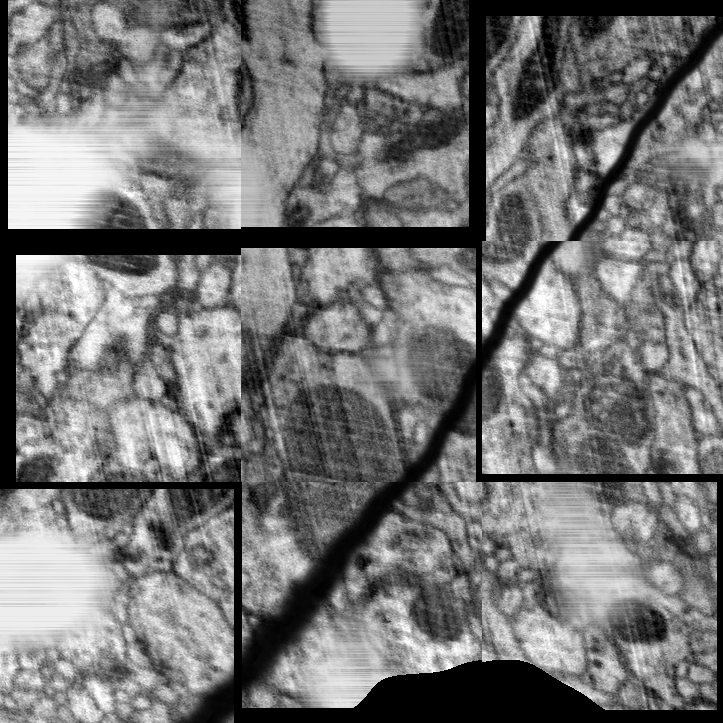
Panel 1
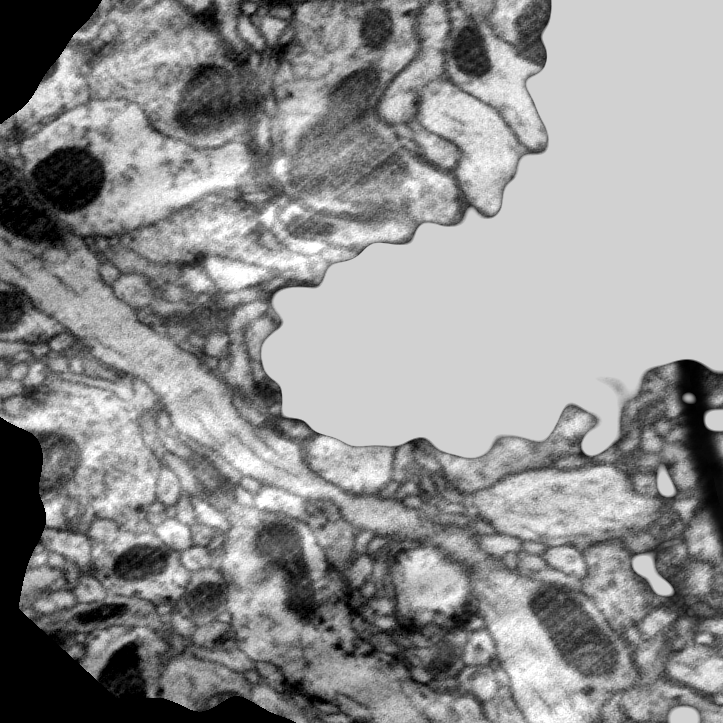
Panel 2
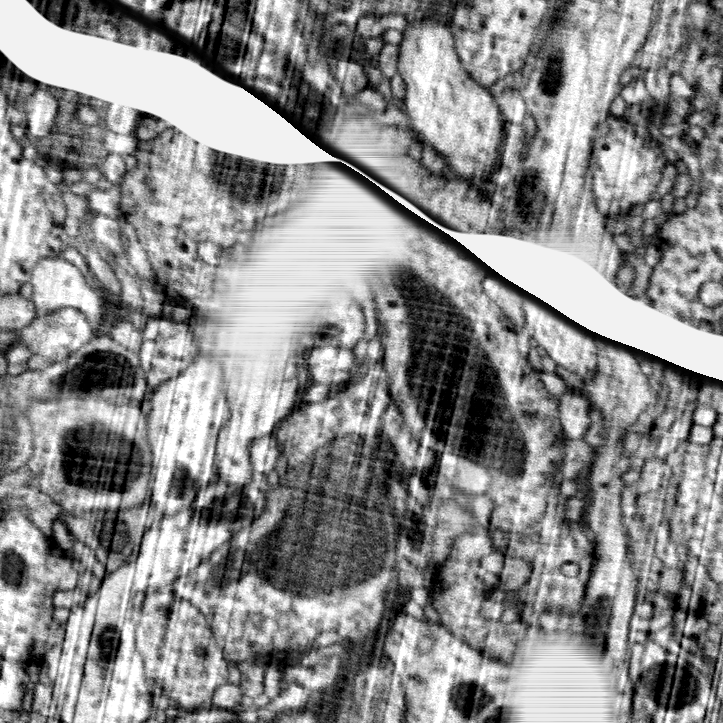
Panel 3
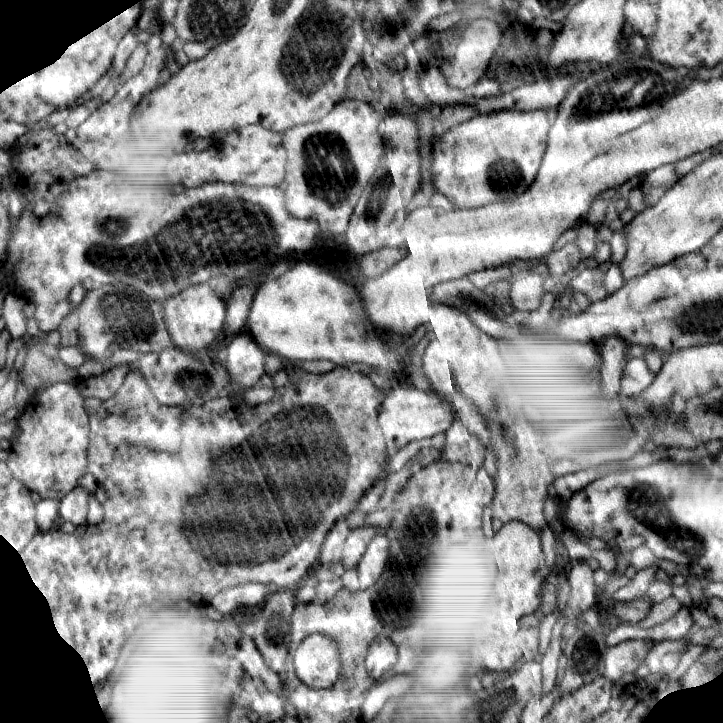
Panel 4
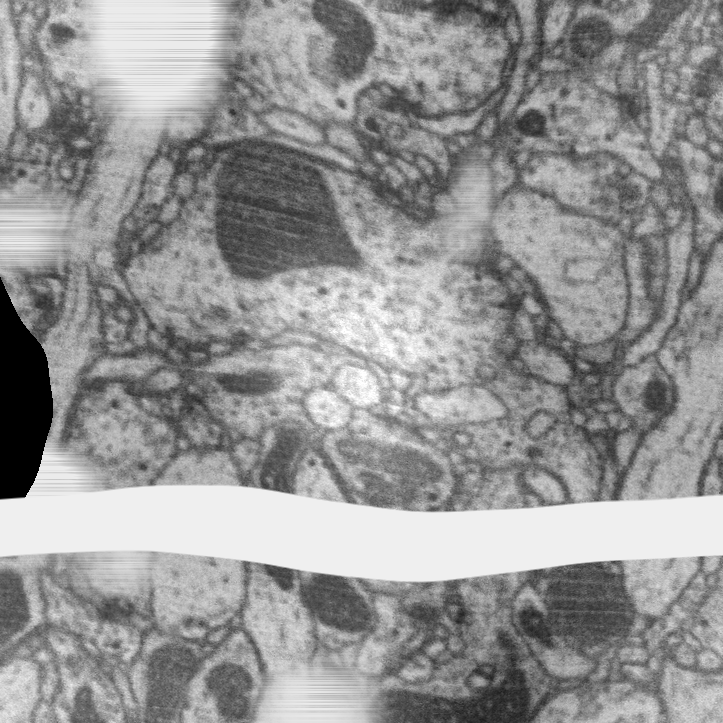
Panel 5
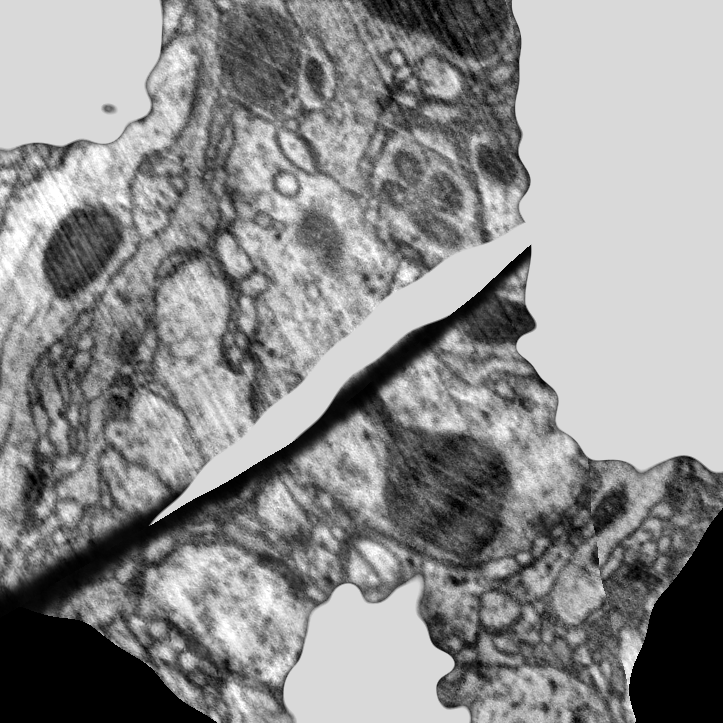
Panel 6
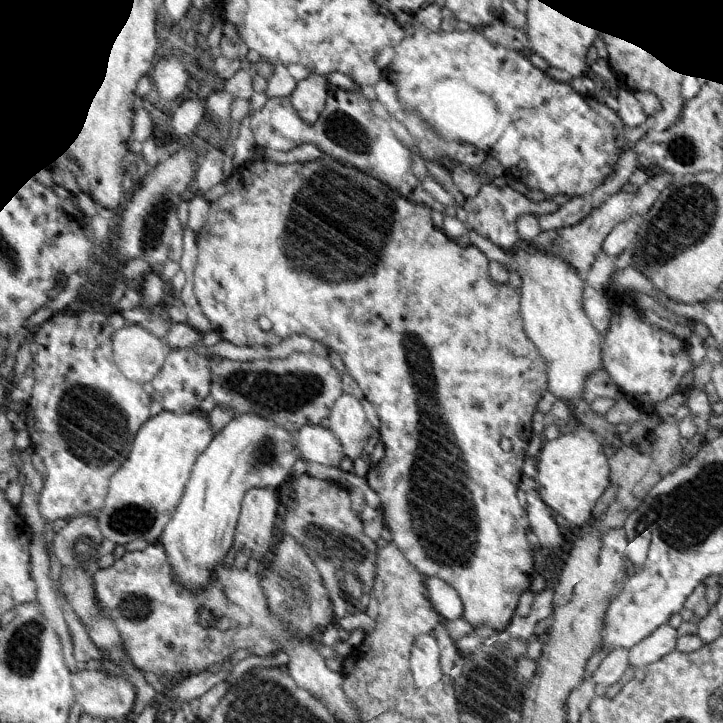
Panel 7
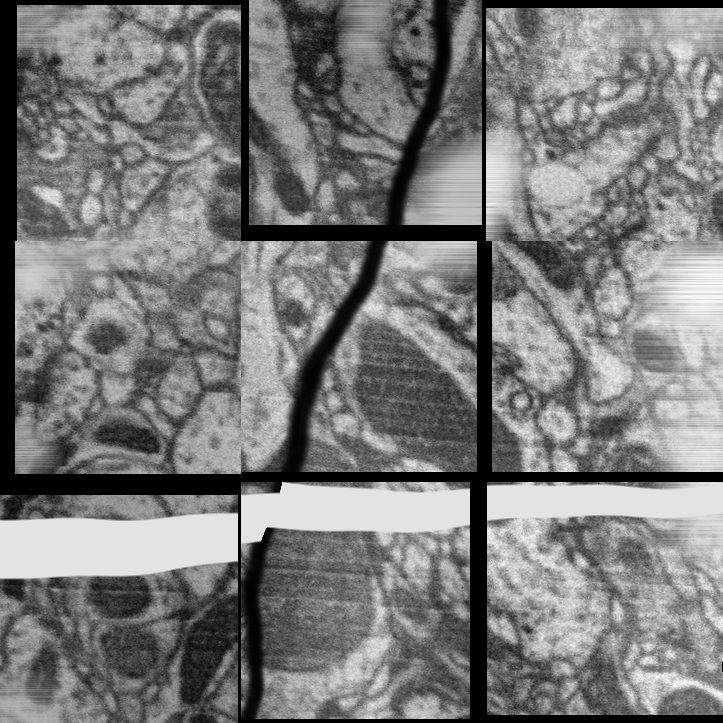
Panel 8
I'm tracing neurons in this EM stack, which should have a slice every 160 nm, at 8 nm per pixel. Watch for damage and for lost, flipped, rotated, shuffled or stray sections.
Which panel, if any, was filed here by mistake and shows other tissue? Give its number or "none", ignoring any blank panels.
none

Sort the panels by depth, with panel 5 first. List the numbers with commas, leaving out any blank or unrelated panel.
5, 6, 7, 2, 3, 8, 1, 4

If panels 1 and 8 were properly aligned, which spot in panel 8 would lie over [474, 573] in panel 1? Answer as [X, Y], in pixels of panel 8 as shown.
[519, 693]

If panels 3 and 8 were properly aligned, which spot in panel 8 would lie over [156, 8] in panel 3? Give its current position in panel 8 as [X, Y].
[107, 108]

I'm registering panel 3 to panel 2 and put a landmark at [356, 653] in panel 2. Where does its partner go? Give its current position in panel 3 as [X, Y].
[708, 175]

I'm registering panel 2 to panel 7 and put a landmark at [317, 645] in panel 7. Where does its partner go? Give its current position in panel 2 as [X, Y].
[280, 173]

